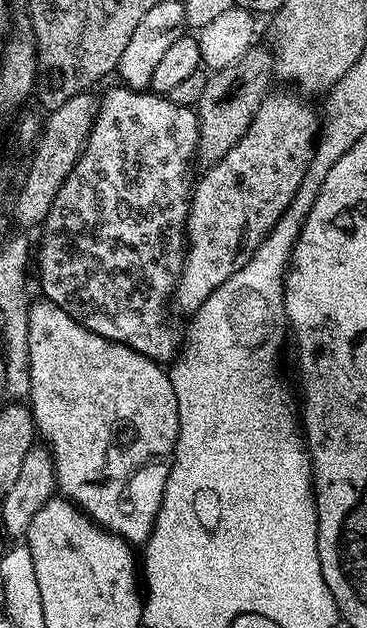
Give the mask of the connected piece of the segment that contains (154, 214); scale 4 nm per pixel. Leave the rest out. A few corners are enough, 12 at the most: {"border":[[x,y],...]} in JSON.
{"border":[[115,84],[42,297],[167,364],[199,116]]}

